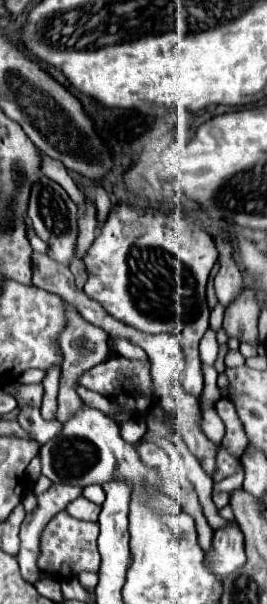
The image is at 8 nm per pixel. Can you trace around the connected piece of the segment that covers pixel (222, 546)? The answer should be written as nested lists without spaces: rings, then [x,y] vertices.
[[[231,521],[229,525],[215,531],[211,559],[217,577],[225,577],[245,563],[243,533],[237,527],[237,521]]]

